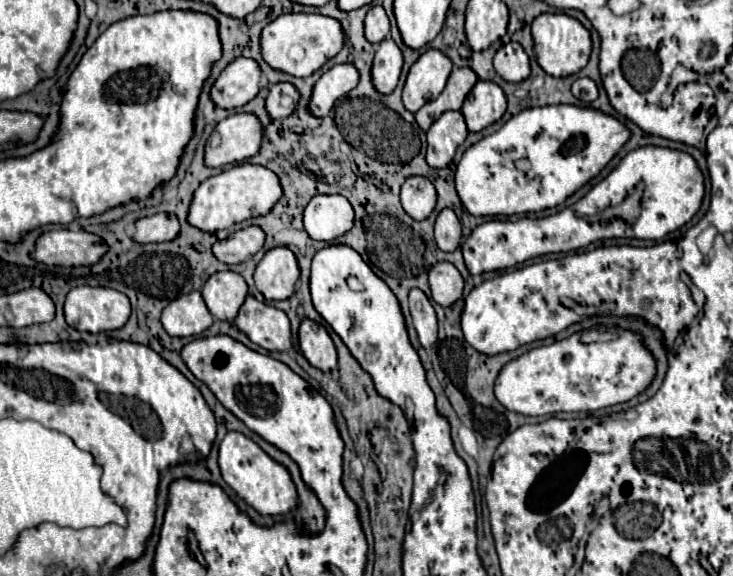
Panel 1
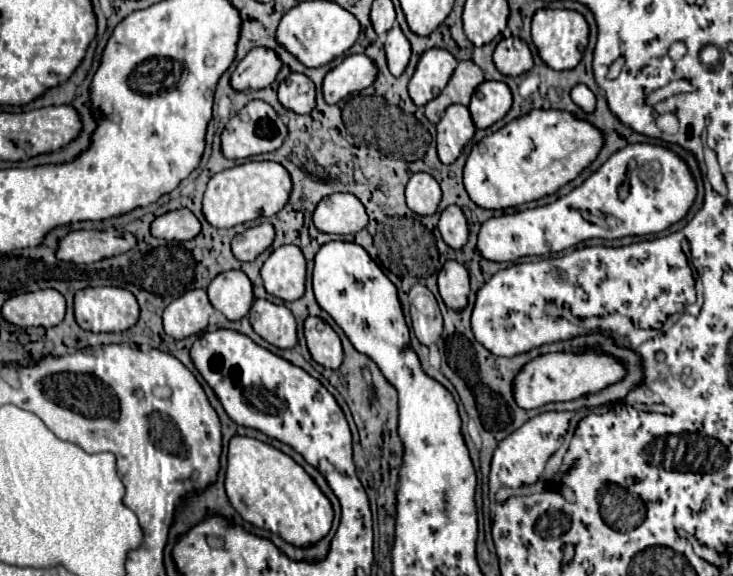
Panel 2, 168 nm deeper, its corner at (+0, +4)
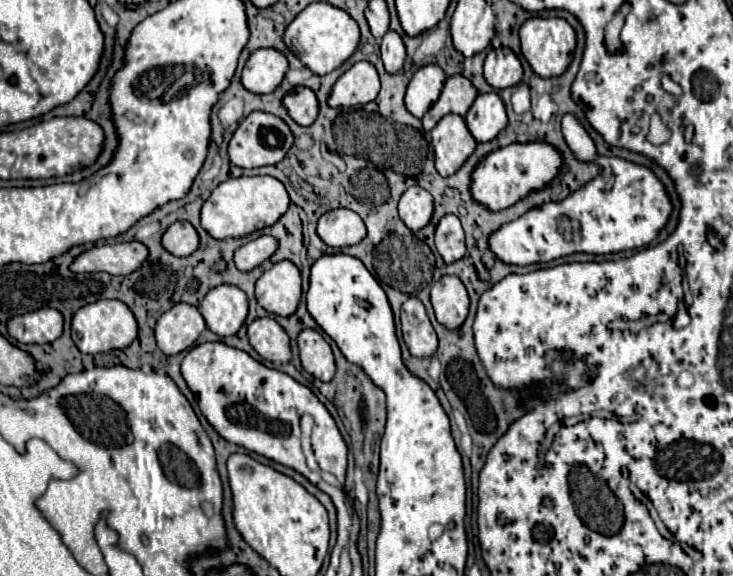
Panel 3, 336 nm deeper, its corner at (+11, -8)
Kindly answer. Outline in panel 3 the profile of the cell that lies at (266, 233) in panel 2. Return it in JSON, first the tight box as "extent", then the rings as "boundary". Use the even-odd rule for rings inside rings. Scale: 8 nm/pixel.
{"extent":[235,235,277,271],"boundary":[[[261,235],[241,245],[235,251],[235,265],[239,271],[251,271],[259,267],[263,261],[267,261],[275,253],[275,249],[277,249],[277,239],[269,235]]]}

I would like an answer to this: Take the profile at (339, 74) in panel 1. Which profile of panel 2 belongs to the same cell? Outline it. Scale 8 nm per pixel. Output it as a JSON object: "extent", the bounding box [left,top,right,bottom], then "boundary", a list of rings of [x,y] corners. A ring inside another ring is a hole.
{"extent":[322,55,378,105],"boundary":[[[348,55],[338,67],[334,67],[322,85],[324,99],[334,105],[350,93],[358,93],[374,83],[378,75],[376,63],[366,55]]]}

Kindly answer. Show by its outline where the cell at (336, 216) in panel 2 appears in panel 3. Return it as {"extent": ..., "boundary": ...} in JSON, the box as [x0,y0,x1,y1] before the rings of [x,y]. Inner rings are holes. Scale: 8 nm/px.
{"extent":[317,209,365,247],"boundary":[[[331,209],[321,215],[317,223],[317,235],[331,247],[357,245],[365,235],[361,217],[351,209]]]}

